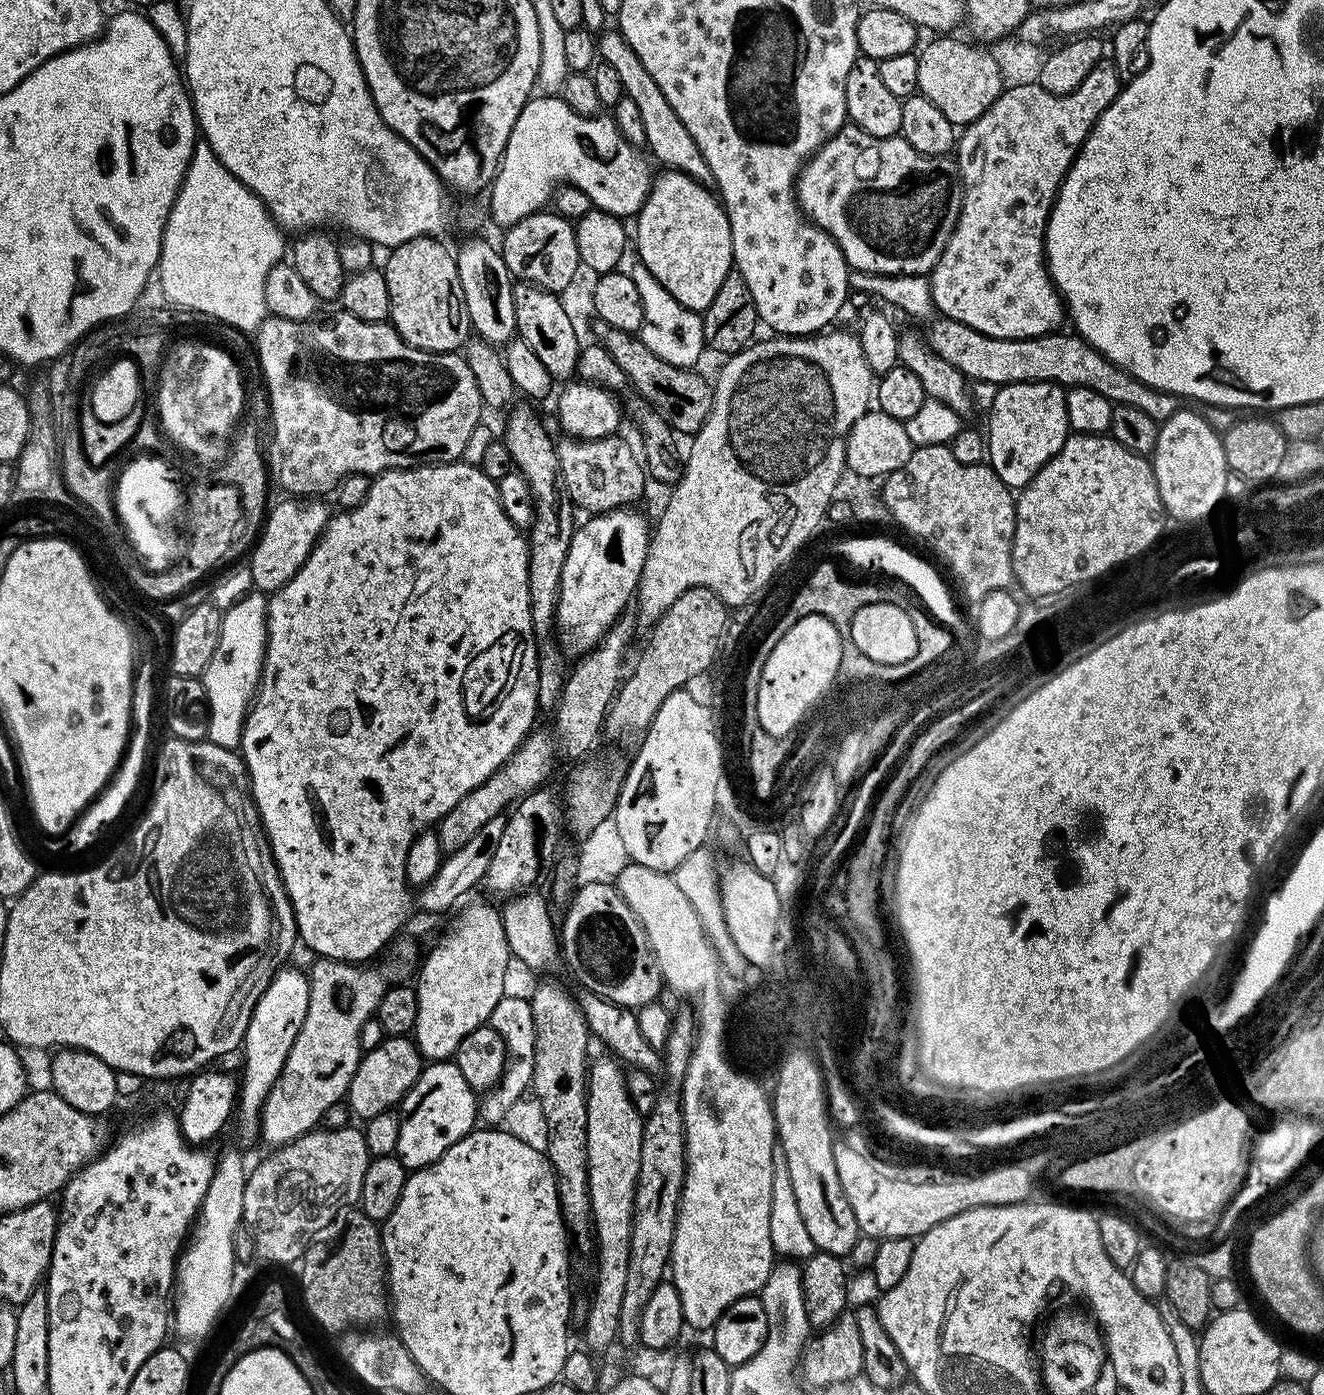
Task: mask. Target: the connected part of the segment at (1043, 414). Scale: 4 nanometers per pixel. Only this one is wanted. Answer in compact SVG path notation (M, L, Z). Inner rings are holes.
M1018 382L997 387L995 392L986 429L986 460L1006 487L1019 490L1068 441L1065 389L1050 382Z

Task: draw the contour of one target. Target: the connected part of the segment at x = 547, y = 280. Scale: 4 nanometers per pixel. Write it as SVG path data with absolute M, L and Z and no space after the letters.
M541 210L530 214L517 224L511 224L503 235L502 255L508 273L517 281L560 294L563 293L563 288L571 286L576 271L581 271L573 221L561 216L555 210Z

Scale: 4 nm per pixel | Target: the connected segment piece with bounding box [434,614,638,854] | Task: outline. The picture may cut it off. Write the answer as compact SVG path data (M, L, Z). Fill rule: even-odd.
M624 614L612 625L612 629L603 636L595 648L585 652L583 656L571 665L567 673L564 689L560 695L560 704L554 710L556 721L552 729L544 728L529 732L528 736L516 747L514 755L482 786L470 790L454 810L450 810L435 825L434 831L438 834L440 848L447 854L462 850L482 826L486 826L494 818L504 816L515 805L516 801L527 796L529 792L537 791L540 784L552 772L552 763L556 760L556 748L564 756L569 756L572 762L587 757L588 752L596 744L596 739L604 731L604 719L622 683L620 670L624 666L624 655L632 644L632 635L635 634L638 624L630 615Z

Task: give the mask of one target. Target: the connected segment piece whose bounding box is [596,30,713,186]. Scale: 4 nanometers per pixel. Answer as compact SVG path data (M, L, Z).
M619 30L608 31L601 31L596 42L599 59L613 68L622 82L624 94L637 104L646 129L646 148L648 152L652 151L651 159L656 164L657 162L664 164L660 166L665 169L686 174L692 180L697 180L699 184L711 185L713 183L712 171L698 142L694 142L694 138L690 134L690 130L686 130L682 118L678 118L678 114L674 114L674 106L670 106L670 102L666 102L666 94L662 94L658 82L654 82L654 77L646 71L646 66L642 66L642 58L638 58L638 54L634 54L630 42L626 42L626 38Z

